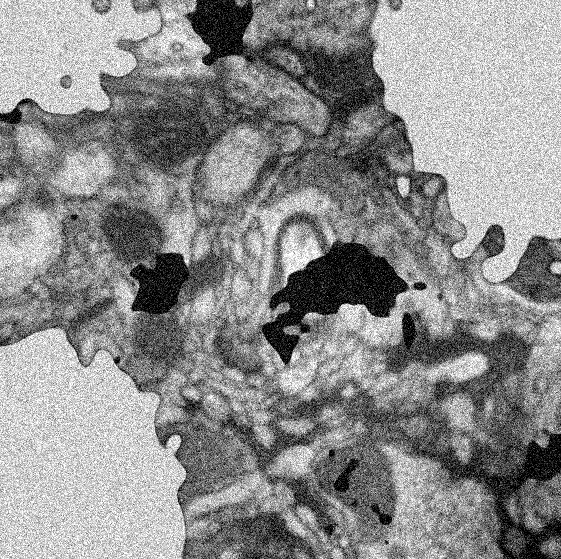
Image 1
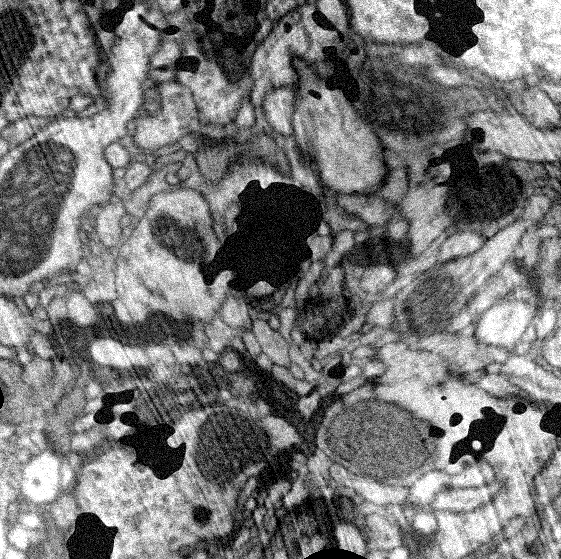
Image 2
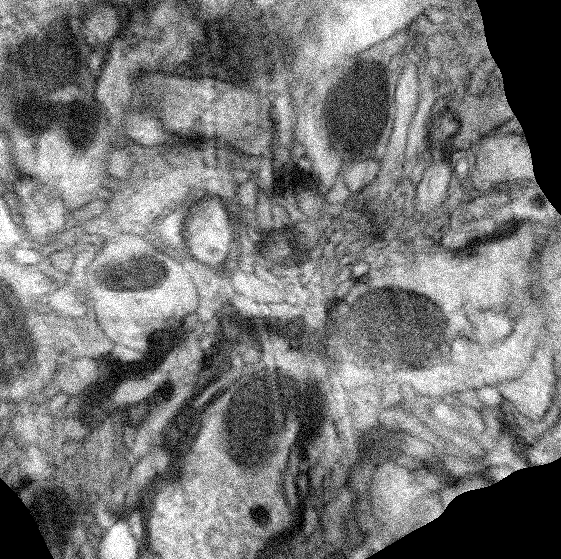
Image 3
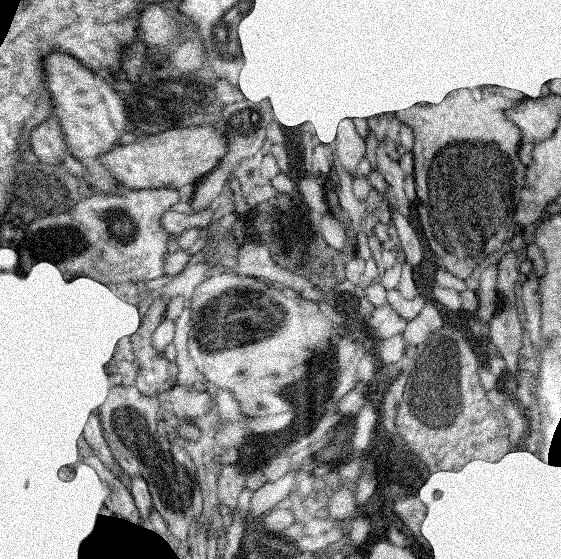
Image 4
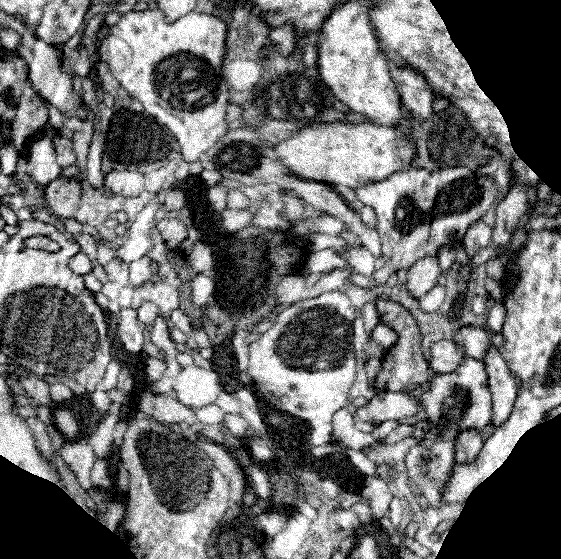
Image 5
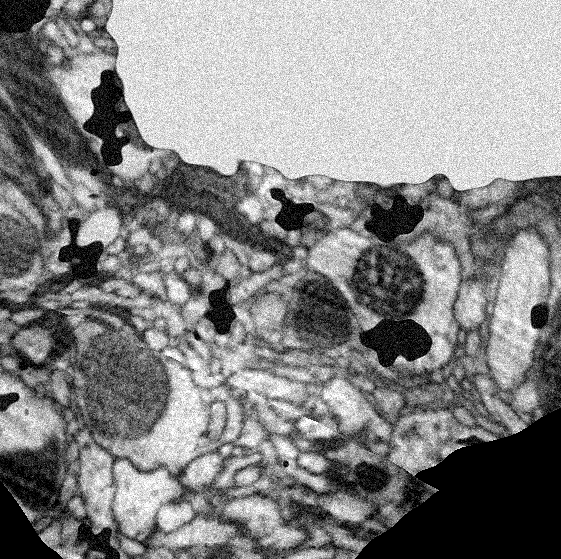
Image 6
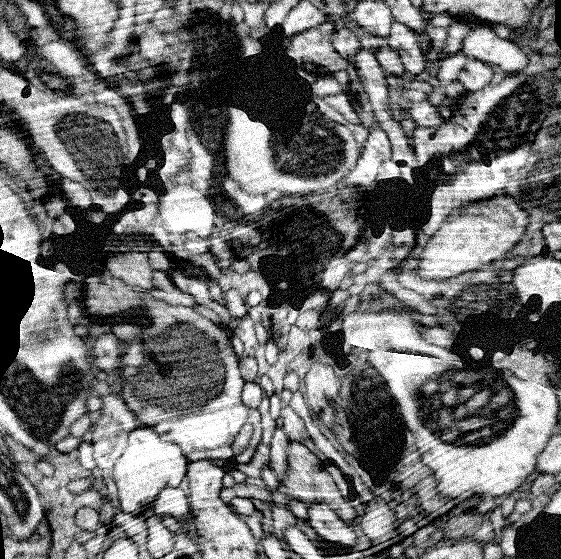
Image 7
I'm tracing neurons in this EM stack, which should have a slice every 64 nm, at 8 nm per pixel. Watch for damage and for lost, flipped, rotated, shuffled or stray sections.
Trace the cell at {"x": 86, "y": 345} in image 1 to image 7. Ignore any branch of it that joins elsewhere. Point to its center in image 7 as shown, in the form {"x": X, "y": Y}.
{"x": 326, "y": 525}

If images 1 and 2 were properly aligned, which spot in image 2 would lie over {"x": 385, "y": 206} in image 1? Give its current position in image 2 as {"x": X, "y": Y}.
{"x": 171, "y": 184}

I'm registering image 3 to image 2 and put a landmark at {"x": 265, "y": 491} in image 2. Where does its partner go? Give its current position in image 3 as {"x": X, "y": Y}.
{"x": 312, "y": 456}

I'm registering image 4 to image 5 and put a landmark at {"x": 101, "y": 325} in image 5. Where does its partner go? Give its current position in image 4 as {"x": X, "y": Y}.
{"x": 423, "y": 221}

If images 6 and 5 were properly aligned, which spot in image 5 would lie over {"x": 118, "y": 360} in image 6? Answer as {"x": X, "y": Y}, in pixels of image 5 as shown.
{"x": 71, "y": 336}

